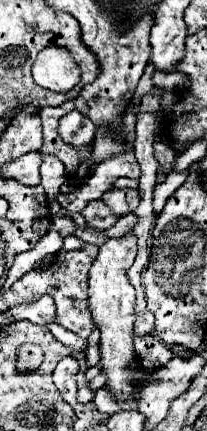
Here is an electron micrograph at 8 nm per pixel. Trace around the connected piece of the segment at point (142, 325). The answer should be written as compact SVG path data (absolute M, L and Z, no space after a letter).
M137 298L137 306L135 306L135 334L151 334L153 326L155 326L155 318L153 314L147 310L145 306L145 298Z

